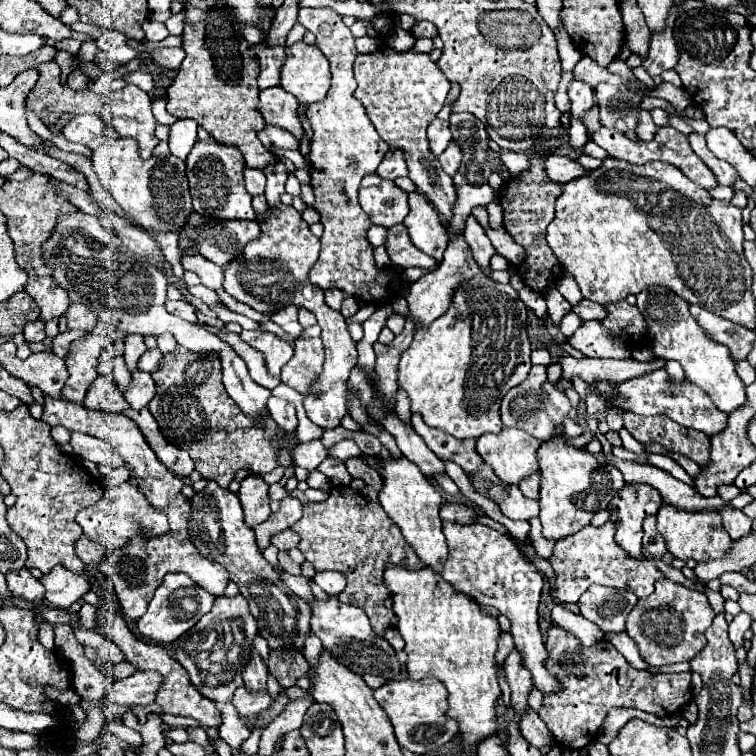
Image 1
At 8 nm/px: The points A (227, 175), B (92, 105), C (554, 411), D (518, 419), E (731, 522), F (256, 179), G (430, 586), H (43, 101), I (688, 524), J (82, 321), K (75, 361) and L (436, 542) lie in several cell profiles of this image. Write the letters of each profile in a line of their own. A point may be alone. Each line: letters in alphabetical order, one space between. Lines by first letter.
A
B H
C D
E
F
G
I
J
K
L

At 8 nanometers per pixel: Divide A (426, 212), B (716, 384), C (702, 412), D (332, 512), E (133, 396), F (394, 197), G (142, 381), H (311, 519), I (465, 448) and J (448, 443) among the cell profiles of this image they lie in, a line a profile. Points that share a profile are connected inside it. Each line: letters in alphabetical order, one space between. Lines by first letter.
A
B
C
D H
E G
F
I J

